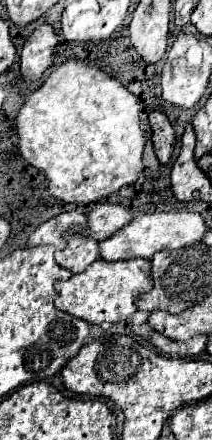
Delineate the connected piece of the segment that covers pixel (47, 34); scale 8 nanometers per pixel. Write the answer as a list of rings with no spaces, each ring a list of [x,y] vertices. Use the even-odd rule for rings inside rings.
[[[41,23],[33,33],[27,37],[19,63],[21,75],[29,81],[39,79],[47,67],[55,63],[55,45],[59,43],[53,27],[49,23]]]

